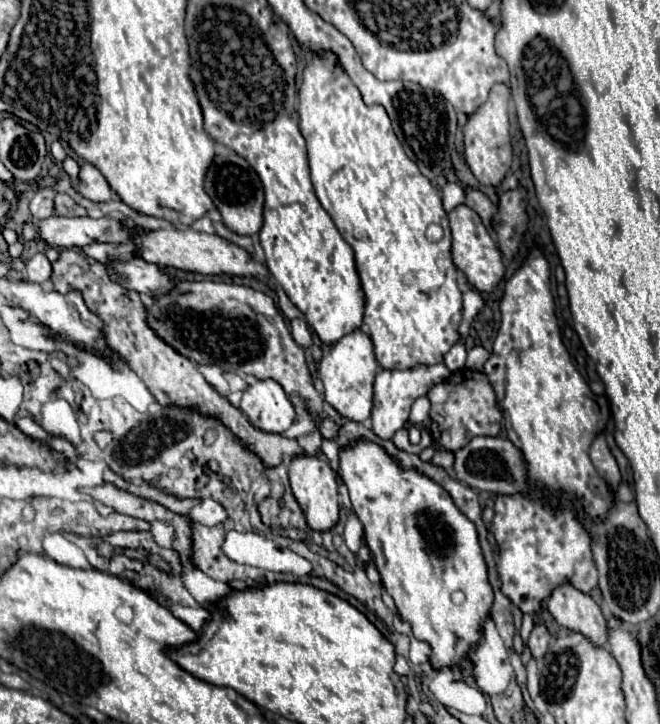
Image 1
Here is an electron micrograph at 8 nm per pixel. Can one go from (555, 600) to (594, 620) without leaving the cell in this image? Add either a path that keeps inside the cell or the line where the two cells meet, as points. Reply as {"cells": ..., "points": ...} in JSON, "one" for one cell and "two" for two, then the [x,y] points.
{"cells":"one","points":[[582,622]]}

